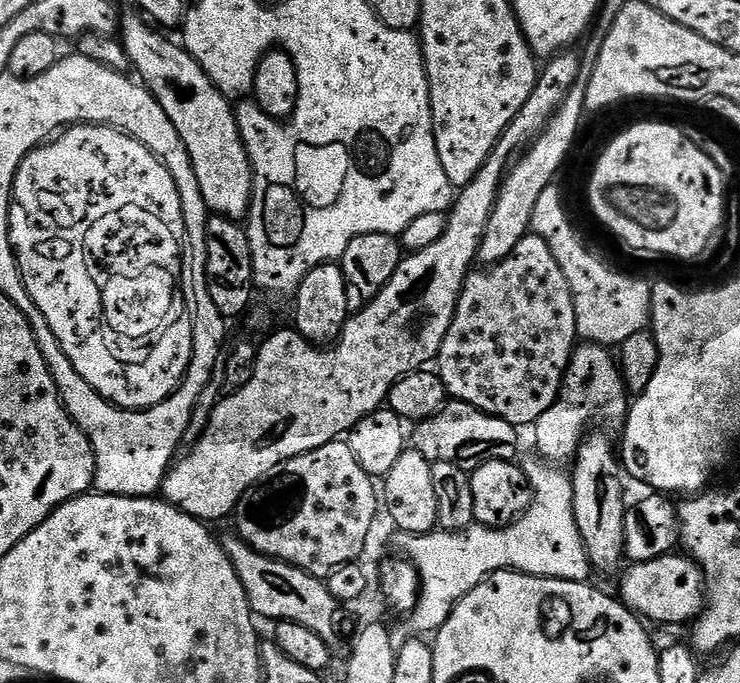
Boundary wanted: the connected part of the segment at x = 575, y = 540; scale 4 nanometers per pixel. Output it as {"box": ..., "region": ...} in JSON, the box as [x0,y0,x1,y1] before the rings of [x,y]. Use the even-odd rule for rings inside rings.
{"box":[396,458,594,634],"region":[[[543,458],[523,461],[522,467],[528,484],[532,487],[532,504],[523,512],[520,519],[509,524],[507,528],[485,528],[473,526],[464,532],[446,532],[437,530],[421,536],[411,536],[409,532],[397,531],[396,544],[403,555],[412,561],[416,571],[420,573],[420,597],[416,609],[410,613],[413,633],[435,634],[450,618],[452,608],[474,586],[484,581],[484,577],[494,572],[525,572],[528,576],[546,576],[549,580],[569,580],[570,582],[585,583],[588,575],[594,572],[592,563],[588,560],[588,551],[582,542],[582,534],[578,534],[578,522],[574,518],[572,503],[574,490],[571,475],[563,467],[557,466]]]}

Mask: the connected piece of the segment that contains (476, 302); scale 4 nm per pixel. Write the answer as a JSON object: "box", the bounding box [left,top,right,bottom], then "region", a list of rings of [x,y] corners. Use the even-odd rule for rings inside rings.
{"box":[434,234,578,426],"region":[[[529,234],[526,238],[522,238],[522,242],[518,242],[518,246],[514,246],[511,256],[480,271],[484,272],[479,272],[479,270],[469,272],[468,277],[464,280],[458,298],[458,306],[454,310],[454,318],[450,322],[450,328],[446,330],[446,338],[440,347],[440,354],[434,361],[435,367],[438,369],[440,380],[444,383],[444,388],[451,399],[466,402],[486,414],[497,416],[517,426],[523,426],[523,424],[535,425],[536,420],[542,418],[542,414],[546,414],[546,410],[550,410],[550,406],[554,406],[564,381],[564,371],[568,369],[572,353],[578,344],[576,311],[574,310],[574,298],[570,290],[570,282],[566,282],[566,274],[562,274],[562,266],[558,266],[550,246],[541,236],[535,234]]]}

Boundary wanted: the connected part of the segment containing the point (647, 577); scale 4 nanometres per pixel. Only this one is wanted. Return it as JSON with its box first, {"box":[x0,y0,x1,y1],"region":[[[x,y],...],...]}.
{"box":[619,555,706,625],"region":[[[676,555],[659,556],[641,564],[633,563],[631,565],[632,569],[620,580],[619,599],[627,608],[632,609],[637,616],[643,618],[645,621],[653,620],[656,624],[686,623],[685,625],[687,625],[689,622],[695,621],[696,617],[706,607],[706,581],[704,579],[704,572],[697,566],[695,560],[689,558],[687,555]]]}

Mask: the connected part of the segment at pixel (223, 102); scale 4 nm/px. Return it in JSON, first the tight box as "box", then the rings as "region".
{"box":[118,15,252,222],"region":[[[125,15],[118,29],[119,39],[132,63],[131,71],[138,77],[139,83],[148,89],[148,93],[158,102],[158,106],[166,110],[166,118],[174,122],[174,130],[178,138],[182,138],[184,149],[188,151],[194,178],[198,178],[198,190],[204,199],[205,208],[209,213],[229,216],[237,222],[243,221],[247,217],[248,208],[252,205],[252,163],[248,160],[247,146],[239,136],[233,101],[216,89],[214,82],[210,82],[202,66],[198,66],[198,62],[187,48],[177,41],[176,45],[174,41],[167,40],[164,37],[167,35],[153,27],[143,15],[135,15]]]}

